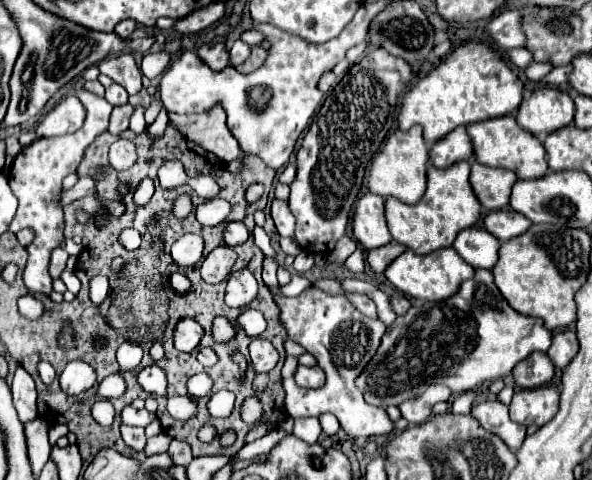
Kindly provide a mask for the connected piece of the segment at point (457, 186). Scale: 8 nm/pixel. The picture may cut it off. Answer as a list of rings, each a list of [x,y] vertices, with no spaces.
[[[456,162],[446,170],[430,166],[426,194],[416,204],[404,204],[396,198],[386,198],[386,222],[392,238],[416,254],[430,254],[438,248],[452,246],[456,234],[468,226],[474,226],[480,218],[480,202],[470,188],[468,174],[468,162]]]

